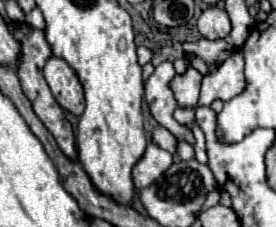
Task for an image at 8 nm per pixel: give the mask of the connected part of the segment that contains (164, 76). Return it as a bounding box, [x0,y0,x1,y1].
[145,61,195,145]

